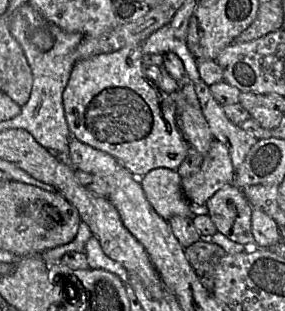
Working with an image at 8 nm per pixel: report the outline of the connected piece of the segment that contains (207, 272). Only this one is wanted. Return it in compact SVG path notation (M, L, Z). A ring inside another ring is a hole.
M203 238L185 248L187 260L201 284L211 293L214 292L216 266L226 254L222 247Z

